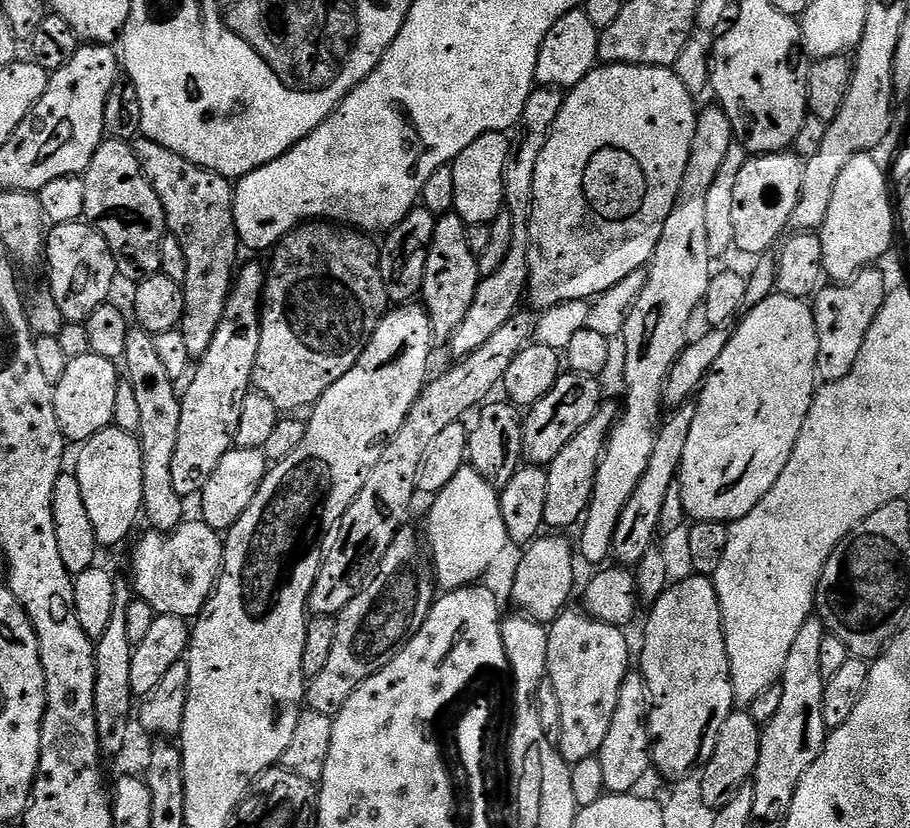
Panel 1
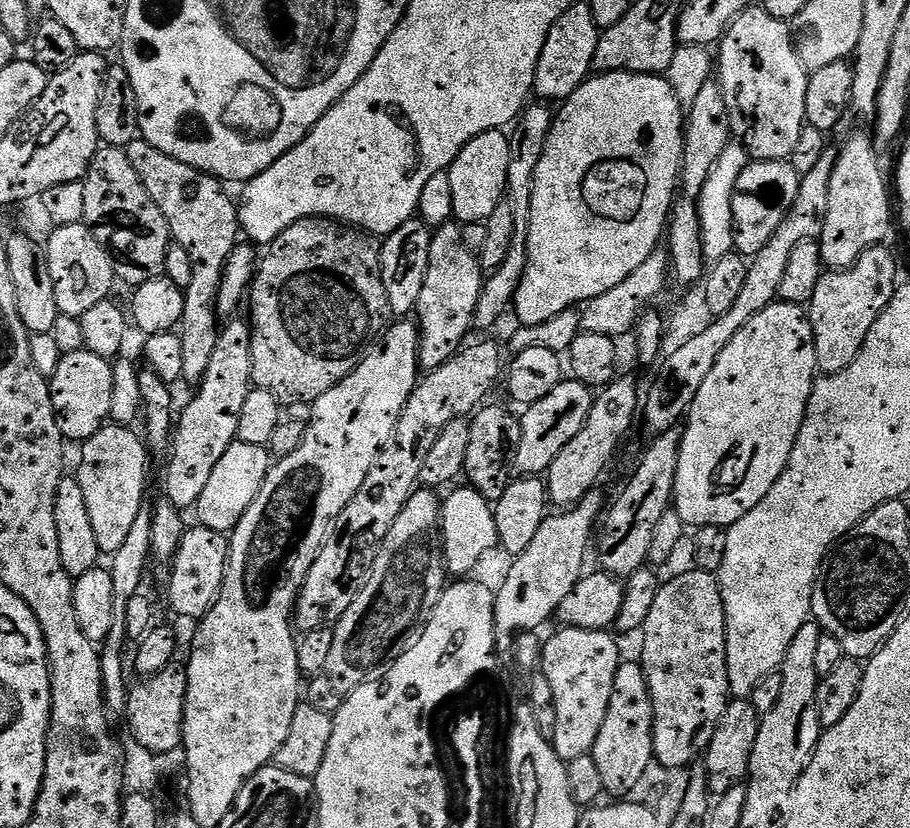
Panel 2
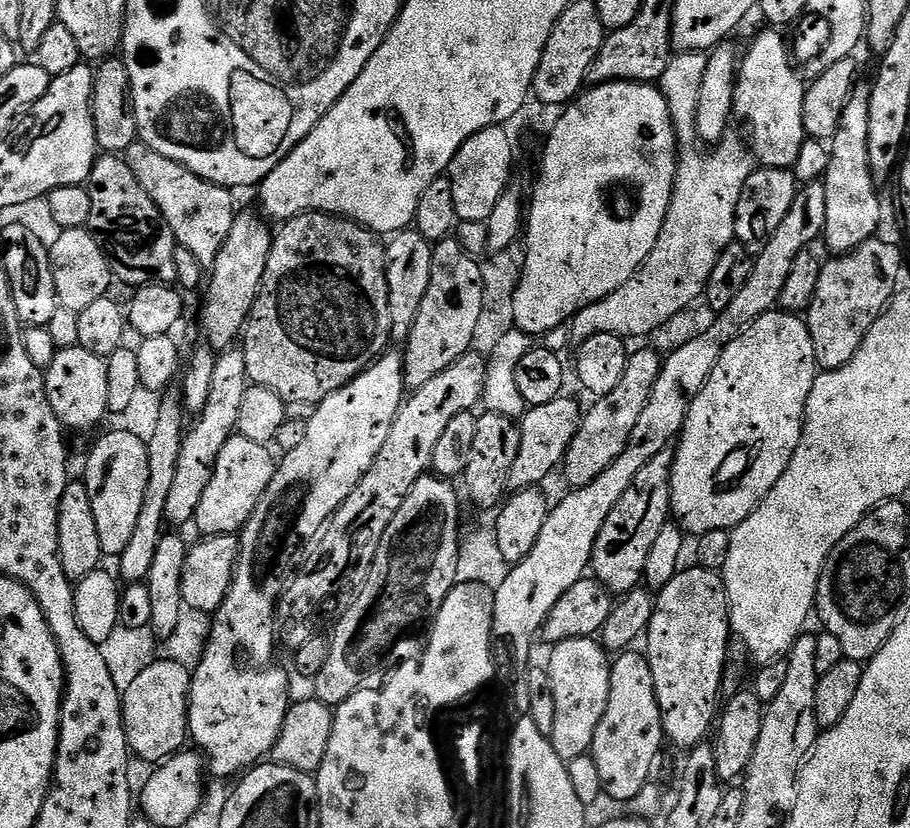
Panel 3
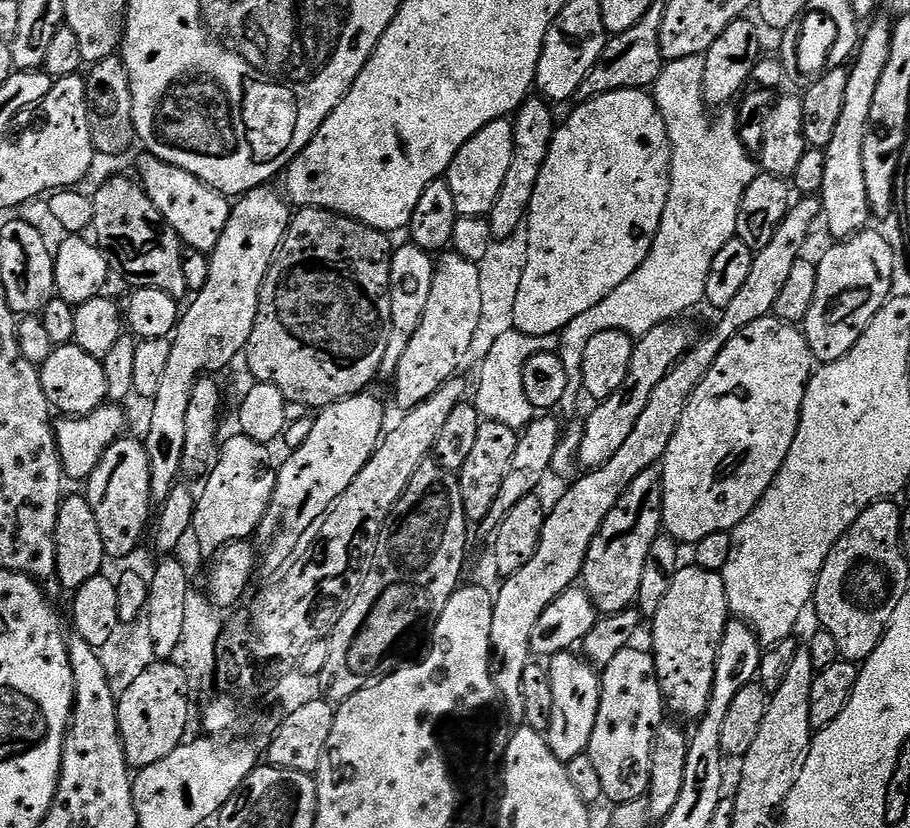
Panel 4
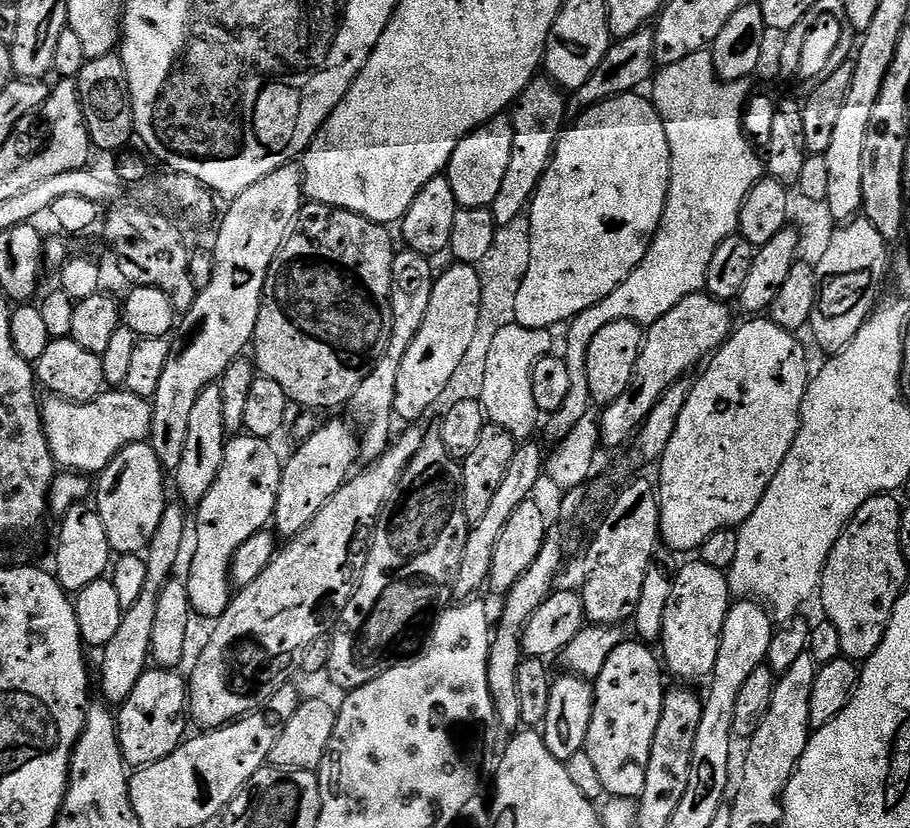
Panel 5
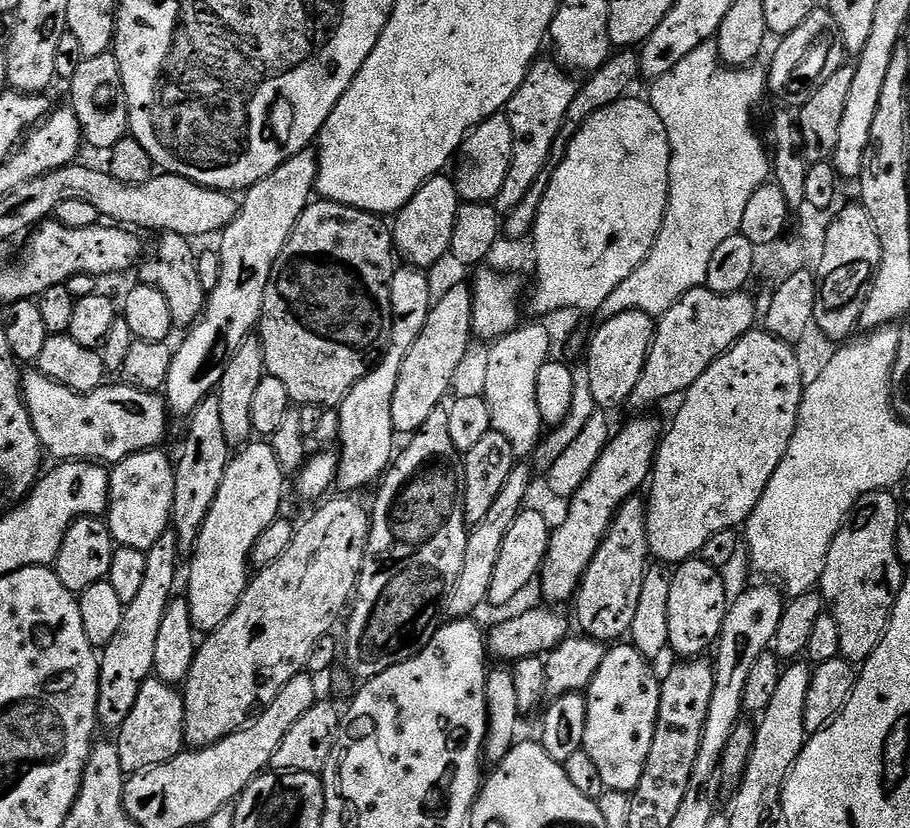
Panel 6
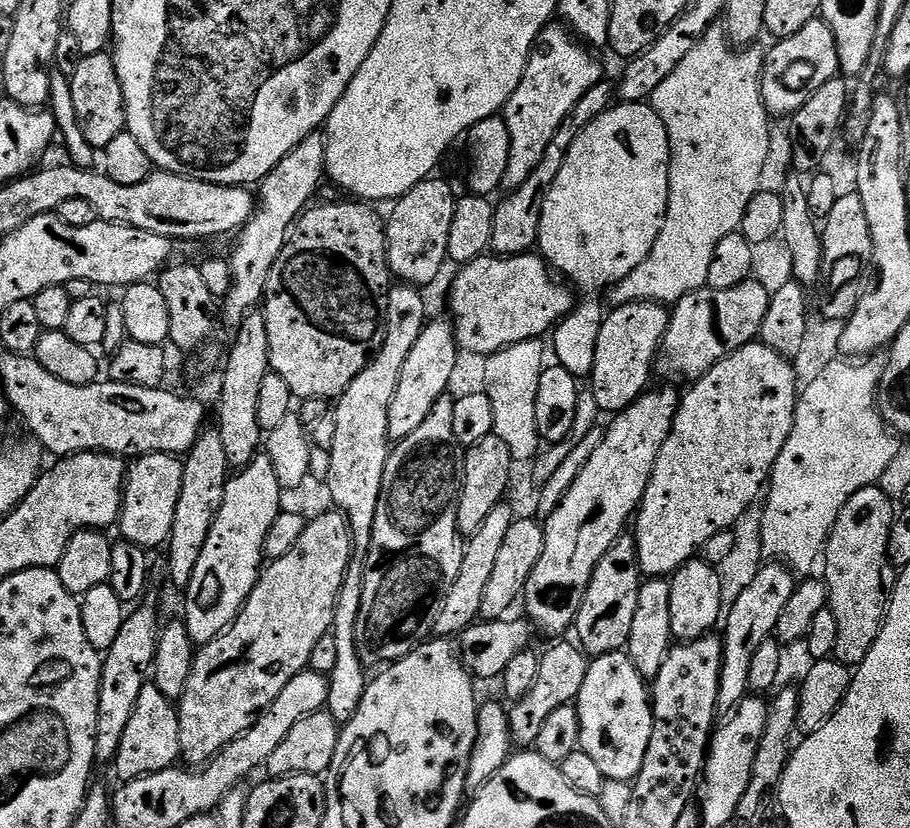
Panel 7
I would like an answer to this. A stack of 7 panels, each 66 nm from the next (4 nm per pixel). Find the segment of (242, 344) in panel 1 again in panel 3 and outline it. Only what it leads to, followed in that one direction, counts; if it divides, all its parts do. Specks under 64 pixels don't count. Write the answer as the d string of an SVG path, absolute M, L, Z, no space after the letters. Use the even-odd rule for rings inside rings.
M224 350L217 355L214 366L214 382L210 384L210 402L195 417L196 425L189 427L184 434L182 454L178 454L178 474L170 489L166 502L165 521L172 524L191 525L196 519L198 502L202 502L202 493L210 486L212 470L222 446L238 429L238 410L242 410L242 398L250 381L246 374L246 358L243 351Z

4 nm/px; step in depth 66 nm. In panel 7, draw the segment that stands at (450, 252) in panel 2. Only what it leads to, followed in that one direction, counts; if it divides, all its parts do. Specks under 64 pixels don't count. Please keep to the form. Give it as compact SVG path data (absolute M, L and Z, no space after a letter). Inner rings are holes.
M429 319L422 334L418 334L418 342L410 346L410 354L402 366L402 374L398 374L398 390L394 390L394 398L390 401L389 441L395 442L414 434L414 430L418 430L418 425L425 420L426 414L430 414L434 402L438 402L438 398L445 396L448 391L458 345L455 327L447 319L444 320Z

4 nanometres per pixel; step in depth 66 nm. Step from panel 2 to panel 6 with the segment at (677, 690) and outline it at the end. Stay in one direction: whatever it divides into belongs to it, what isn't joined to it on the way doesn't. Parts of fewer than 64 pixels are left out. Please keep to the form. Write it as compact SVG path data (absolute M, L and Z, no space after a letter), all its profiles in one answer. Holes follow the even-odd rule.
M693 558L690 560L685 560L683 564L679 565L671 573L672 577L672 585L670 586L670 634L668 635L668 647L671 649L671 651L674 653L677 652L677 657L680 658L700 658L705 655L704 651L711 649L713 645L719 641L720 638L720 631L722 630L722 626L724 625L724 619L726 618L726 614L728 613L728 605L730 603L730 599L727 596L726 592L726 586L723 585L723 578L721 576L721 569L715 568L714 566L710 566L707 564L706 561L699 559L699 558Z

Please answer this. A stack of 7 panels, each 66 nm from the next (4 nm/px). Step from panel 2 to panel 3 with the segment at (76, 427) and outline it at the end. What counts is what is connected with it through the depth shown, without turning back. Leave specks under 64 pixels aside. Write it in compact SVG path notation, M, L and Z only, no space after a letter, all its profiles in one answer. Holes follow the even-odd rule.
M62 348L54 354L54 362L44 372L46 382L46 398L50 398L50 406L54 406L54 414L65 429L84 432L95 424L100 424L108 410L108 362L105 357L90 354L90 350L81 348Z

